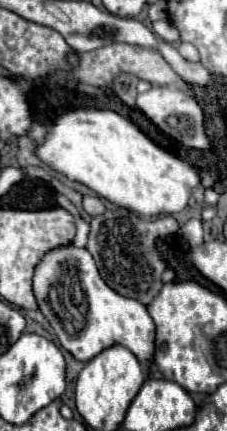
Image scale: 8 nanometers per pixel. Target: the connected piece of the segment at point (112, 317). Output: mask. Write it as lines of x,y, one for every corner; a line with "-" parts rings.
65,246
47,252
33,276
33,290
39,310
51,322
61,346
79,362
89,362
105,348
115,344
131,350
141,364
153,364
155,324
147,308
113,292
99,276
93,256
87,248

